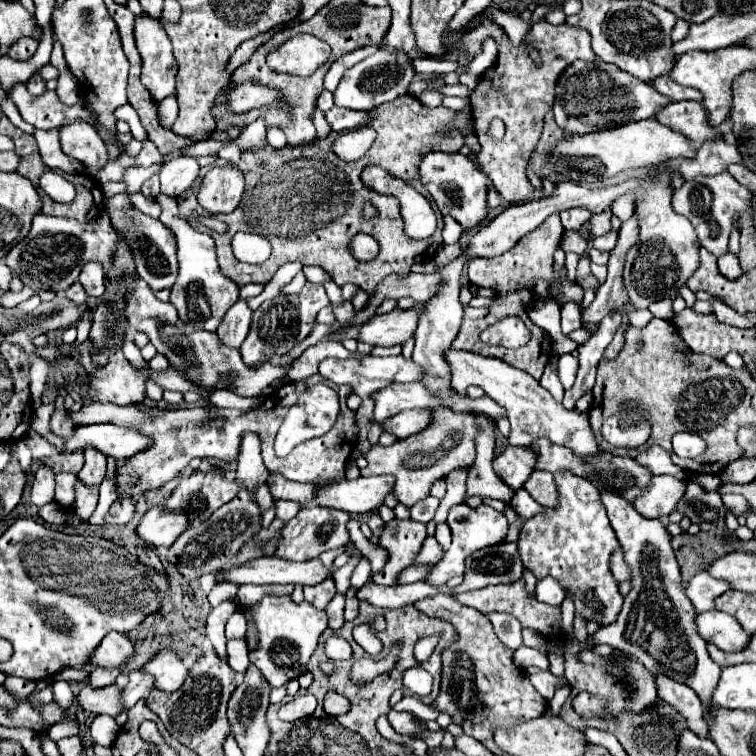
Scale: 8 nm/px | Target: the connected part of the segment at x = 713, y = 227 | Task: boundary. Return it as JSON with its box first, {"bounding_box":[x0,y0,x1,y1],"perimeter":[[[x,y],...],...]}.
{"bounding_box":[672,172,752,256],"perimeter":[[[730,172],[692,178],[684,182],[672,196],[674,212],[686,216],[692,222],[700,244],[714,256],[722,256],[728,252],[728,236],[732,230],[732,220],[738,218],[748,206],[752,206],[750,190],[738,184],[738,180]]]}

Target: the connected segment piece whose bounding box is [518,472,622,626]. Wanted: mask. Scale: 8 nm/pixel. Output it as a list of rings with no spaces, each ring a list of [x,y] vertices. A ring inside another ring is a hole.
[[[560,472],[556,474],[556,484],[558,506],[544,508],[542,514],[524,520],[520,526],[518,552],[524,570],[532,572],[538,580],[546,576],[556,578],[564,592],[572,596],[576,614],[586,622],[594,620],[600,622],[600,626],[608,626],[616,622],[622,608],[622,594],[608,568],[608,558],[620,544],[612,526],[608,526],[608,514],[600,502],[600,492],[590,480]]]

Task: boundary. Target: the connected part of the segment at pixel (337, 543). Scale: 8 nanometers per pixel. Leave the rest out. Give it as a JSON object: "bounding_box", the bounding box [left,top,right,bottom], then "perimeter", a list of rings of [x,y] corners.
{"bounding_box":[276,506,350,562],"perimeter":[[[322,506],[302,508],[296,518],[284,528],[276,556],[298,562],[298,560],[318,558],[326,550],[350,546],[350,534],[348,534],[348,526],[346,526],[348,522],[350,522],[350,514],[344,514],[334,508],[322,508]]]}

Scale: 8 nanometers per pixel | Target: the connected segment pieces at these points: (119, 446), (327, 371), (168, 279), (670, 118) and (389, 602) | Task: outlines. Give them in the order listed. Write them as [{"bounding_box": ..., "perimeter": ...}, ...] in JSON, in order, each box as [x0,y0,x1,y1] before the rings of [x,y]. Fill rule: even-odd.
[{"bounding_box":[64,424,150,460],"perimeter":[[[90,424],[90,426],[76,426],[72,436],[64,438],[64,448],[84,450],[88,446],[96,448],[104,456],[112,456],[116,460],[130,458],[132,454],[144,450],[150,444],[146,436],[132,428],[122,428],[116,424]]]},{"bounding_box":[318,354,422,404],"perimeter":[[[372,354],[364,356],[362,360],[356,358],[356,356],[352,356],[352,358],[348,358],[348,360],[326,358],[324,362],[320,362],[318,372],[320,372],[324,378],[332,380],[334,384],[348,384],[348,386],[354,390],[354,394],[358,394],[358,396],[364,400],[364,404],[366,404],[366,400],[370,398],[370,394],[372,394],[374,390],[378,390],[378,388],[384,388],[384,386],[388,386],[388,384],[392,384],[392,382],[414,382],[414,380],[420,380],[420,378],[422,378],[420,368],[418,368],[412,360],[406,360],[404,356],[376,358],[376,356],[372,356]]]},{"bounding_box":[108,168,178,292],"perimeter":[[[126,168],[122,182],[126,184],[126,190],[108,198],[108,216],[110,216],[110,224],[114,226],[116,234],[122,236],[126,240],[126,244],[132,250],[134,262],[136,262],[136,272],[140,278],[144,278],[148,282],[148,286],[158,292],[162,288],[170,288],[176,282],[176,274],[178,274],[178,262],[176,262],[176,238],[174,234],[162,226],[162,222],[158,218],[146,216],[144,212],[140,212],[136,206],[132,206],[130,196],[140,192],[142,182],[150,178],[144,176],[144,168]]]},{"bounding_box":[654,102,720,142],"perimeter":[[[670,102],[658,110],[654,118],[672,130],[678,130],[692,142],[706,142],[720,136],[710,128],[704,106],[700,102]]]},{"bounding_box":[358,582,440,608],"perimeter":[[[414,582],[406,586],[378,586],[370,584],[358,590],[358,600],[368,600],[374,606],[380,608],[402,608],[408,604],[414,604],[426,596],[438,594],[440,588],[434,588],[426,582]]]}]

